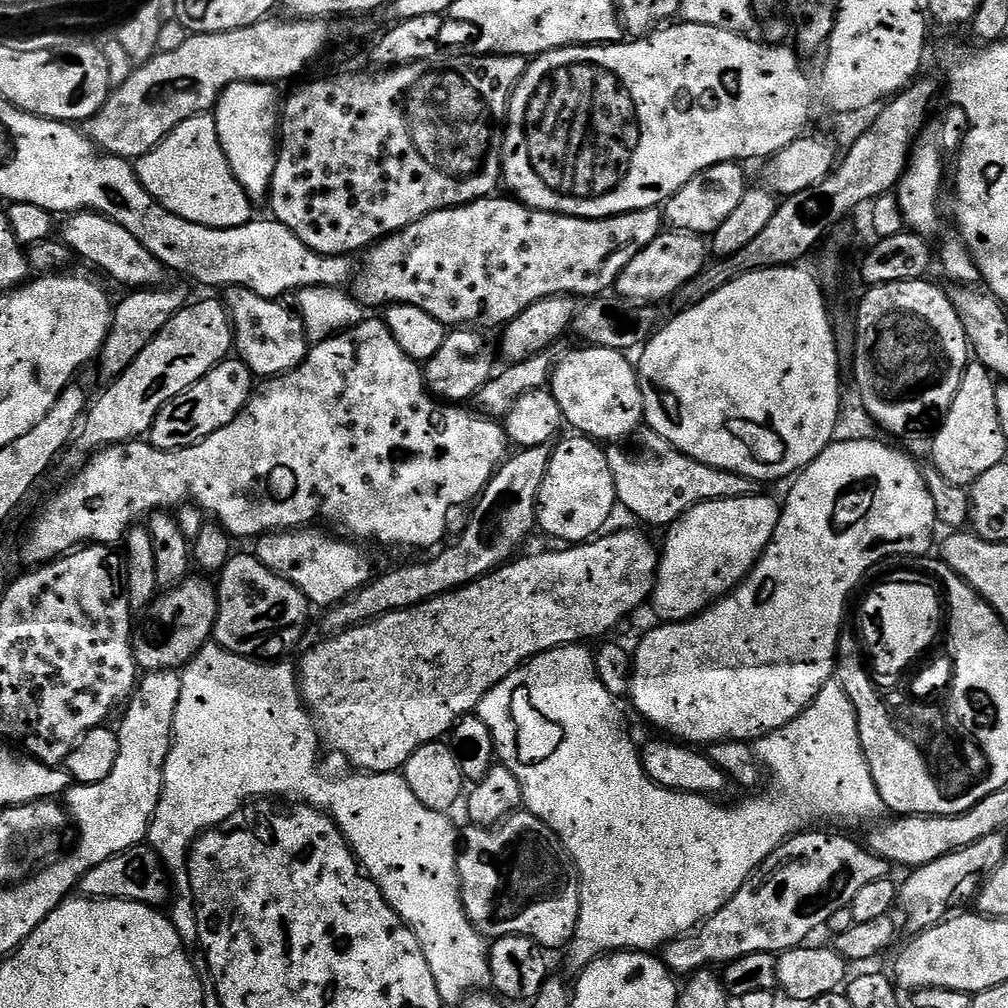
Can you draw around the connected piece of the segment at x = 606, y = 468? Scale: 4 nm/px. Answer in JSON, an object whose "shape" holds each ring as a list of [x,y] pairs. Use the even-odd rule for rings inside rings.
{"shape":[[[568,435],[572,436],[564,441],[561,439],[552,449],[550,466],[536,499],[536,523],[539,531],[556,540],[564,540],[560,542],[565,545],[575,546],[605,531],[604,523],[611,518],[612,511],[617,511],[618,501],[607,451],[586,436]]]}

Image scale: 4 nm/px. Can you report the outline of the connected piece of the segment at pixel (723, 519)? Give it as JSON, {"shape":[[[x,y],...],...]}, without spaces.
{"shape":[[[761,494],[759,496],[743,496],[742,498],[726,498],[725,500],[707,500],[702,502],[698,506],[694,506],[688,512],[684,512],[676,519],[672,524],[667,525],[666,531],[668,532],[664,536],[664,548],[659,549],[658,563],[656,566],[656,584],[652,587],[652,594],[650,597],[650,604],[656,607],[656,612],[661,617],[659,618],[664,622],[675,622],[678,620],[690,620],[694,616],[699,616],[705,608],[710,607],[711,604],[715,604],[721,596],[728,595],[733,588],[737,588],[742,581],[748,576],[748,573],[752,571],[752,567],[760,561],[760,556],[766,550],[766,546],[772,540],[774,530],[778,526],[780,521],[781,505],[776,504],[771,500],[767,494]]]}

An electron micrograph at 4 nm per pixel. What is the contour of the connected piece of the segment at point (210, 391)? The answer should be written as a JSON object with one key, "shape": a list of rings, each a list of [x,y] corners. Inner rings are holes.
{"shape":[[[229,358],[216,364],[182,394],[175,396],[166,406],[158,410],[152,429],[146,433],[147,443],[153,444],[163,452],[176,452],[179,448],[191,448],[210,434],[222,430],[240,411],[248,405],[254,391],[252,371],[238,358]]]}

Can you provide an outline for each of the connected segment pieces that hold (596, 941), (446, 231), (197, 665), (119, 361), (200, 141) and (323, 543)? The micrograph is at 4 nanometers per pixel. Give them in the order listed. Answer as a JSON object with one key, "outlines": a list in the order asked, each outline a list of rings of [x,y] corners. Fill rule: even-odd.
{"outlines":[[[[580,642],[542,652],[538,656],[532,657],[527,664],[521,664],[519,668],[515,668],[505,680],[494,685],[484,695],[478,709],[480,720],[486,722],[486,730],[490,730],[492,735],[499,763],[508,768],[510,774],[514,774],[514,778],[518,778],[518,786],[522,790],[523,807],[527,811],[533,812],[554,833],[574,869],[574,875],[580,886],[580,909],[578,910],[576,929],[566,948],[568,964],[574,970],[584,969],[593,959],[605,953],[621,950],[648,952],[649,950],[663,949],[664,945],[681,936],[683,932],[700,927],[702,921],[710,918],[718,910],[722,910],[722,906],[726,906],[726,902],[730,902],[734,898],[734,894],[738,894],[738,890],[742,890],[742,886],[756,872],[756,867],[764,863],[766,857],[773,850],[780,847],[791,836],[811,829],[815,825],[812,824],[815,820],[833,820],[836,824],[864,824],[863,826],[868,826],[873,822],[885,819],[886,809],[882,802],[882,794],[878,794],[878,786],[874,786],[874,778],[870,774],[870,766],[866,762],[858,738],[858,718],[854,714],[854,706],[850,702],[846,690],[842,690],[842,686],[836,679],[830,679],[822,686],[822,690],[814,698],[814,702],[810,702],[810,706],[806,710],[802,710],[802,714],[798,714],[798,718],[794,718],[794,722],[786,722],[786,726],[773,732],[767,732],[765,736],[761,736],[755,741],[754,753],[766,773],[767,779],[768,776],[772,779],[772,792],[766,793],[765,796],[752,794],[749,795],[752,796],[749,800],[740,800],[733,808],[723,808],[722,805],[716,804],[720,802],[707,796],[699,796],[689,792],[675,792],[658,786],[644,773],[644,768],[640,765],[639,751],[633,750],[628,756],[628,751],[632,748],[631,742],[620,732],[616,732],[612,736],[612,708],[608,703],[613,703],[614,698],[599,681],[593,655],[593,649],[588,649],[588,646]],[[592,704],[604,705],[601,708],[592,709]]],[[[489,198],[487,200],[475,200],[472,204],[463,204],[457,208],[443,208],[437,212],[426,214],[426,218],[418,218],[410,226],[406,226],[400,232],[388,236],[385,240],[378,241],[371,248],[363,253],[364,265],[359,265],[358,271],[354,276],[354,283],[351,285],[351,295],[363,305],[365,309],[371,308],[383,309],[385,306],[393,304],[409,304],[418,306],[418,310],[426,310],[426,314],[431,314],[433,318],[438,318],[445,326],[472,326],[479,318],[484,324],[497,324],[503,326],[509,324],[522,310],[534,306],[547,296],[571,296],[573,298],[591,298],[604,293],[615,285],[616,279],[630,266],[630,261],[634,259],[654,238],[660,235],[662,231],[662,212],[660,208],[643,208],[637,212],[623,212],[621,216],[608,216],[604,220],[587,220],[581,216],[560,216],[556,212],[543,212],[537,208],[527,208],[525,204],[520,203],[515,198],[508,200],[496,200]]],[[[209,642],[200,649],[200,652],[196,657],[193,658],[188,664],[184,665],[182,671],[180,672],[180,693],[176,699],[176,709],[174,710],[174,718],[172,719],[172,745],[168,751],[168,757],[166,758],[166,766],[164,767],[164,785],[162,786],[162,794],[160,795],[160,801],[156,807],[156,813],[152,815],[152,823],[148,826],[148,839],[147,843],[153,848],[155,852],[160,855],[160,861],[164,863],[165,869],[169,873],[175,874],[175,872],[183,873],[185,871],[187,862],[188,862],[188,850],[191,848],[194,841],[197,837],[200,836],[200,833],[205,830],[216,830],[221,826],[227,825],[224,824],[236,811],[241,808],[245,802],[255,801],[257,798],[295,798],[297,801],[303,802],[305,804],[311,804],[312,807],[323,812],[324,815],[330,817],[333,822],[335,822],[337,828],[340,829],[340,833],[344,835],[345,842],[348,843],[348,847],[351,848],[354,855],[356,855],[357,861],[363,869],[363,871],[369,876],[369,878],[378,886],[378,890],[386,898],[386,902],[395,912],[404,920],[404,923],[408,925],[408,929],[413,932],[413,934],[418,938],[418,946],[422,946],[422,954],[426,954],[426,966],[430,966],[430,974],[434,974],[434,986],[438,986],[438,994],[440,995],[441,1000],[444,1001],[445,1005],[456,1006],[459,1005],[460,1001],[464,999],[465,996],[469,995],[473,990],[480,990],[485,987],[491,981],[492,975],[490,974],[490,966],[488,965],[488,952],[486,951],[486,940],[485,937],[480,935],[479,930],[475,928],[473,924],[468,921],[468,915],[464,910],[464,904],[460,900],[460,879],[458,878],[458,870],[456,869],[456,858],[458,855],[458,828],[448,821],[449,817],[443,812],[435,812],[430,810],[426,806],[422,806],[422,802],[418,802],[418,798],[414,798],[414,790],[410,790],[410,786],[407,782],[404,781],[403,775],[400,772],[361,772],[359,770],[349,771],[349,776],[340,776],[337,780],[327,780],[324,777],[324,772],[320,769],[320,748],[322,749],[322,741],[320,739],[320,734],[316,730],[316,725],[312,722],[312,717],[304,703],[304,697],[300,692],[300,681],[298,679],[298,672],[295,667],[292,668],[288,662],[261,662],[255,658],[249,658],[246,656],[239,656],[233,652],[227,652],[225,648],[221,648],[219,644],[215,642]]],[[[149,286],[129,291],[128,297],[121,304],[119,301],[115,305],[108,337],[98,355],[100,372],[105,376],[105,381],[111,382],[122,375],[130,362],[134,362],[134,358],[138,358],[138,354],[142,354],[142,350],[150,346],[150,342],[164,329],[166,322],[170,322],[170,318],[174,318],[174,314],[178,314],[189,303],[190,296],[186,289],[164,287]]],[[[201,114],[182,122],[153,152],[135,161],[134,167],[148,193],[178,218],[186,218],[186,222],[233,228],[248,224],[254,218],[254,205],[238,178],[234,178],[222,142],[218,142],[215,115]]],[[[309,526],[307,528],[297,528],[295,530],[285,530],[283,532],[270,532],[255,541],[256,549],[254,555],[274,574],[283,576],[285,580],[297,588],[297,590],[307,598],[309,605],[320,607],[320,610],[327,610],[333,604],[338,604],[346,599],[350,592],[357,592],[364,584],[370,583],[374,575],[372,560],[363,552],[359,543],[348,538],[341,538],[339,535],[327,536],[324,532],[319,532],[319,527]]]]}

